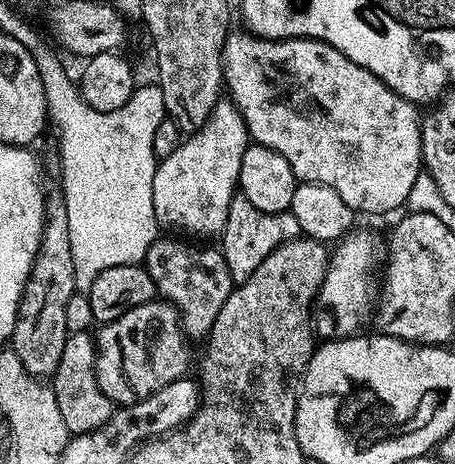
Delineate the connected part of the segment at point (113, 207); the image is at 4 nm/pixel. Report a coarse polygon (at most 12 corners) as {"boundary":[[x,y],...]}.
{"boundary":[[37,30],[74,286],[141,264],[164,93],[100,113]]}

